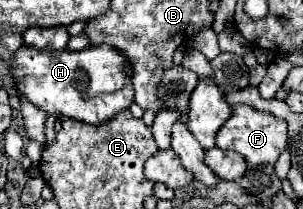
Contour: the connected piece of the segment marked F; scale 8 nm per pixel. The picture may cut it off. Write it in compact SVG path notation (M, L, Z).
M235 104L231 118L217 132L217 146L223 150L239 152L251 168L263 164L275 164L287 146L287 126L273 114L253 110L245 104Z

